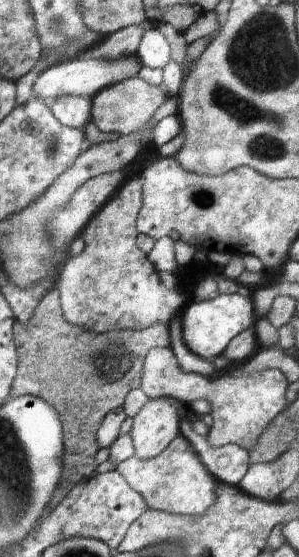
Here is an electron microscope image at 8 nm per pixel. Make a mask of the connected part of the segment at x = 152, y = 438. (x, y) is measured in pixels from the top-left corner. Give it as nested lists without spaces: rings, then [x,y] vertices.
[[[167,396],[149,398],[133,418],[129,437],[133,439],[135,457],[157,457],[179,435],[179,409]]]

